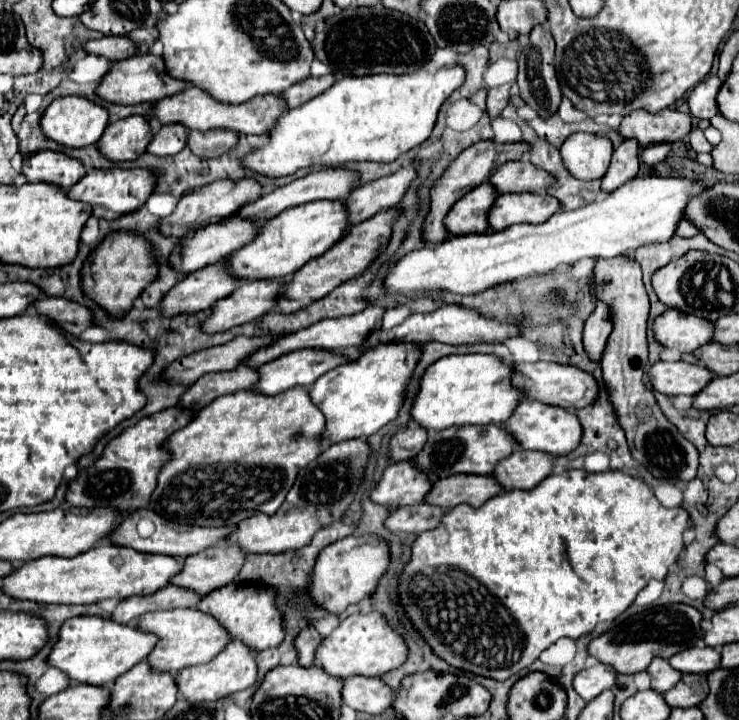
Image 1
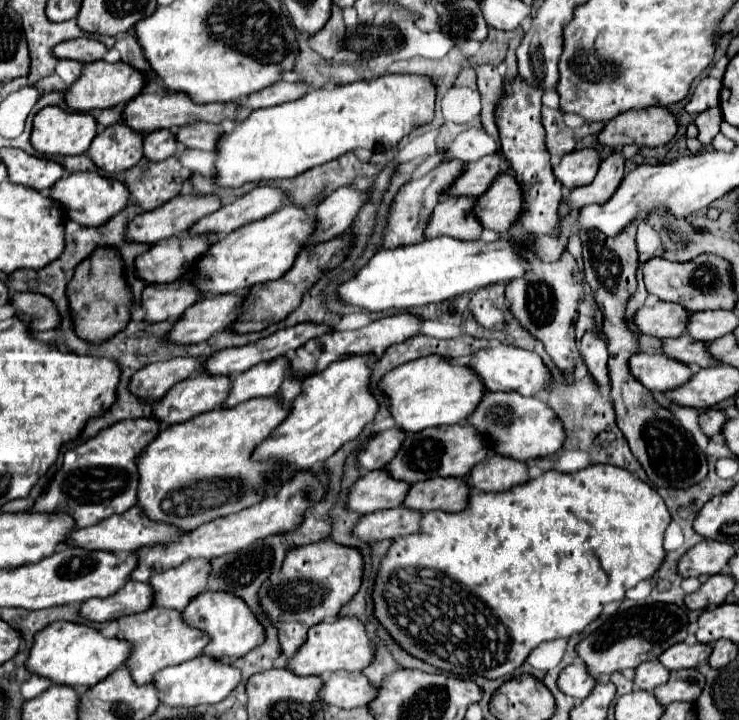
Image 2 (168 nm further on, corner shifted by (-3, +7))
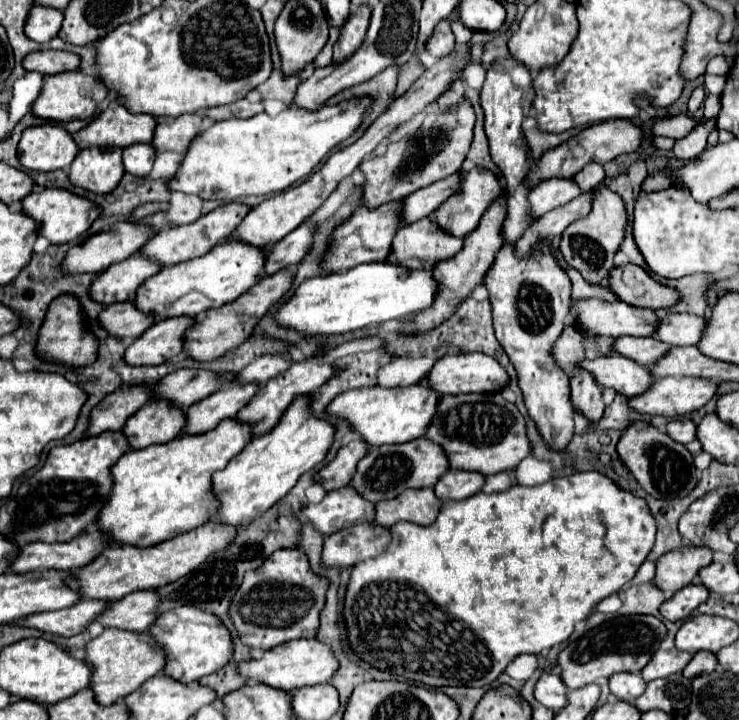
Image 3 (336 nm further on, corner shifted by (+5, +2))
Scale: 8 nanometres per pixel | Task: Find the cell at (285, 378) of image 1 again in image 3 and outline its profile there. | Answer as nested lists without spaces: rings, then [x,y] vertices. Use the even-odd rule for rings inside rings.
[[[252,383],[228,385],[228,387],[212,393],[210,397],[190,405],[186,409],[186,425],[182,427],[178,437],[200,435],[200,433],[216,429],[222,419],[234,419],[238,409],[242,409],[246,405],[246,401],[250,401],[254,397],[256,389],[258,389],[258,385],[252,385]]]

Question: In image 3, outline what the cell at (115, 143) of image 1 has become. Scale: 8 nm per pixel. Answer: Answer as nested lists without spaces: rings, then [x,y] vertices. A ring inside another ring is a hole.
[[[84,149],[72,161],[68,179],[90,193],[110,193],[124,175],[122,149]]]

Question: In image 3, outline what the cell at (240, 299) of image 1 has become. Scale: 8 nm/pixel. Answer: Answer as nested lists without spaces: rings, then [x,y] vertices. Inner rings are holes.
[[[174,317],[156,321],[148,327],[124,353],[126,365],[162,365],[170,357],[178,355],[184,347],[184,333],[194,323],[190,317]]]

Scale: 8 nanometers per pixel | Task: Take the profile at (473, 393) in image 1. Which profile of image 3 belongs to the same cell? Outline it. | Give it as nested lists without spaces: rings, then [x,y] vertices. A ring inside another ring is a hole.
[[[422,383],[396,387],[396,389],[384,389],[374,385],[374,387],[352,389],[338,395],[326,407],[326,413],[348,421],[352,431],[358,433],[368,447],[378,447],[378,445],[392,445],[422,437],[434,417],[434,407],[438,403],[438,397],[440,395],[436,391],[432,391]]]

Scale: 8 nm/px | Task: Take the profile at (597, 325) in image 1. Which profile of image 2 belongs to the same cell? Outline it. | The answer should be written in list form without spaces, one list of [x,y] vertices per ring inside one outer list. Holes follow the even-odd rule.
[[[588,330],[588,332],[582,336],[580,354],[582,354],[582,358],[586,360],[592,378],[594,378],[600,386],[602,386],[602,384],[608,384],[608,370],[606,370],[608,348],[606,348],[606,340],[602,338],[600,332]]]

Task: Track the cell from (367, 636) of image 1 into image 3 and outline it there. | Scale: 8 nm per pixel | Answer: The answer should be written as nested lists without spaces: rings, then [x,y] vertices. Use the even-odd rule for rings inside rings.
[[[318,639],[288,641],[288,643],[282,643],[274,649],[264,651],[262,657],[258,657],[258,659],[248,659],[248,661],[238,663],[238,673],[244,679],[252,679],[256,683],[264,683],[264,685],[270,685],[274,689],[288,691],[288,693],[292,689],[300,689],[300,687],[306,687],[306,685],[328,683],[334,669],[338,669],[338,661],[334,659],[330,647],[320,643]]]

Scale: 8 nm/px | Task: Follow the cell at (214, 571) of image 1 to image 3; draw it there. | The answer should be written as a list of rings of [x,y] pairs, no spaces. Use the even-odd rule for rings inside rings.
[[[136,591],[110,603],[96,619],[102,627],[130,629],[134,633],[144,633],[156,619],[158,597],[154,591]]]

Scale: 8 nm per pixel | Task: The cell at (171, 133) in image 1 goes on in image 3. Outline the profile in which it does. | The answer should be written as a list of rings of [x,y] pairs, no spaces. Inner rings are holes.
[[[136,143],[122,151],[122,163],[124,169],[134,177],[146,177],[146,173],[152,171],[156,151],[150,143]]]

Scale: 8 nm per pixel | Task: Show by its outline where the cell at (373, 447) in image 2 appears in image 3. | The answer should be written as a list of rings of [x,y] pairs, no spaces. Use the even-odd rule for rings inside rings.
[[[360,439],[350,441],[346,447],[340,447],[336,457],[314,475],[314,483],[320,483],[326,491],[334,491],[334,489],[350,485],[352,481],[350,477],[354,475],[358,461],[366,453],[368,453],[366,443],[362,443]]]

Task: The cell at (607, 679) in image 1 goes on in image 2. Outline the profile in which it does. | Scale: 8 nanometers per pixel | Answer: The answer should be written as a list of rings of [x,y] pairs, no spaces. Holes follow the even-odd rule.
[[[574,662],[574,664],[566,666],[558,678],[560,690],[570,694],[576,700],[584,700],[594,690],[596,684],[598,684],[598,678],[592,676],[588,672],[586,664],[582,664],[582,662]]]

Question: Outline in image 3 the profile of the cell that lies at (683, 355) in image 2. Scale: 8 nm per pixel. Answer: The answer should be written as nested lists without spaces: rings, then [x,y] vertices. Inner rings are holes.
[[[618,337],[612,345],[614,353],[624,355],[624,357],[628,357],[644,367],[658,361],[668,349],[670,349],[670,345],[656,341],[654,337],[646,337],[646,339],[642,339],[642,337]]]

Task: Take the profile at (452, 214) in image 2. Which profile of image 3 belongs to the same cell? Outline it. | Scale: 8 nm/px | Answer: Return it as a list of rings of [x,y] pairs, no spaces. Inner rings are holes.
[[[422,219],[418,223],[402,227],[394,241],[388,261],[398,261],[406,269],[430,269],[442,259],[454,257],[462,249],[462,239],[446,235],[440,227]]]

